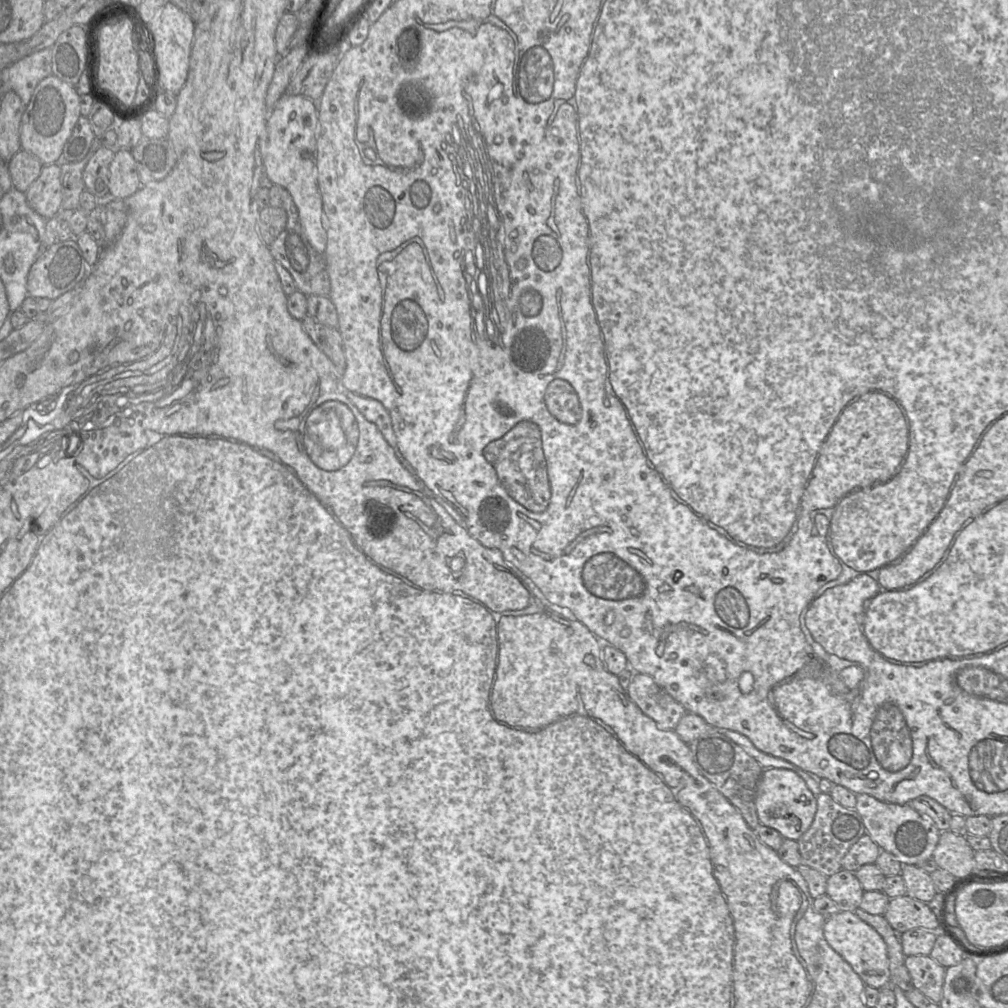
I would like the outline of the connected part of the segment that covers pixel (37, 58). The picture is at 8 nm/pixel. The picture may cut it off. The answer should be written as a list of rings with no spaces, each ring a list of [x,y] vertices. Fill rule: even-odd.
[[[45,48],[30,54],[5,69],[5,82],[27,106],[41,80],[52,75],[52,49]]]

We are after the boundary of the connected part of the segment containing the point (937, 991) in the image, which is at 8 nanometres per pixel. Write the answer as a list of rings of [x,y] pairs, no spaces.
[[[930,955],[907,956],[904,966],[912,978],[914,988],[933,1002],[940,1004],[946,968]]]

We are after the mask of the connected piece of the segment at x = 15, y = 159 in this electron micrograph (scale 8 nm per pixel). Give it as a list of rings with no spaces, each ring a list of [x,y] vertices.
[[[20,149],[8,162],[13,187],[25,193],[38,178],[43,166],[35,155]]]

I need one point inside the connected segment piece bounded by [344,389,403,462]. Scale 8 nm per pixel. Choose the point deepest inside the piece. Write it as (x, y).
(372, 410)

